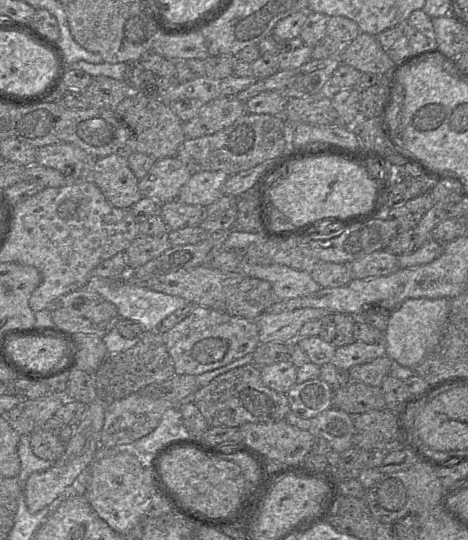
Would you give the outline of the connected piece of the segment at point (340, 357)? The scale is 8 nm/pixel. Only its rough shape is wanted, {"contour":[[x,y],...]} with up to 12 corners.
{"contour":[[382,342],[337,347],[330,363],[349,370],[385,355]]}

